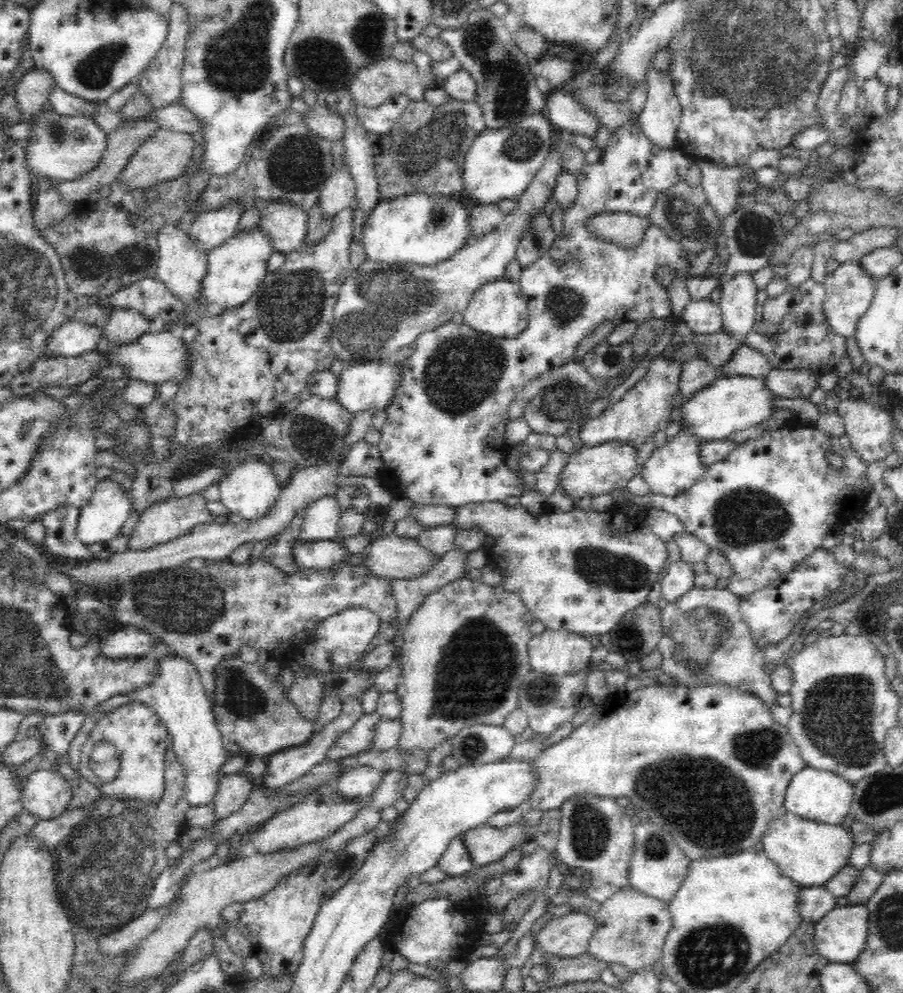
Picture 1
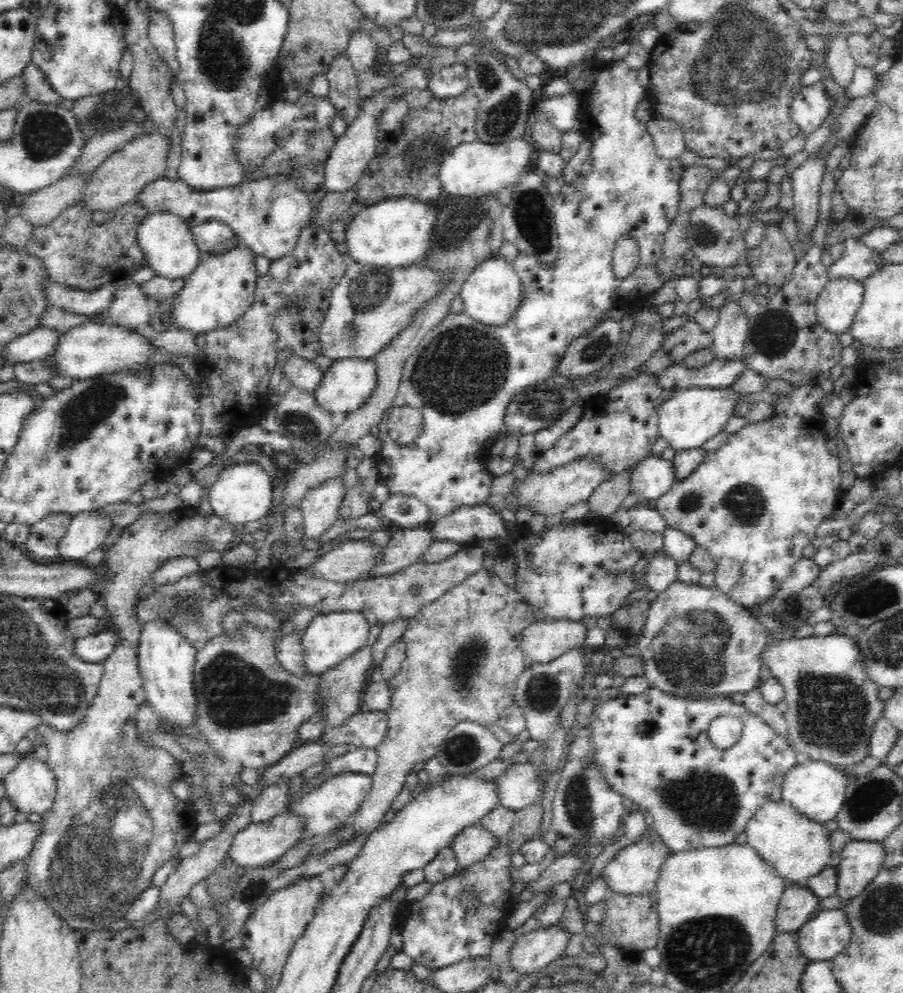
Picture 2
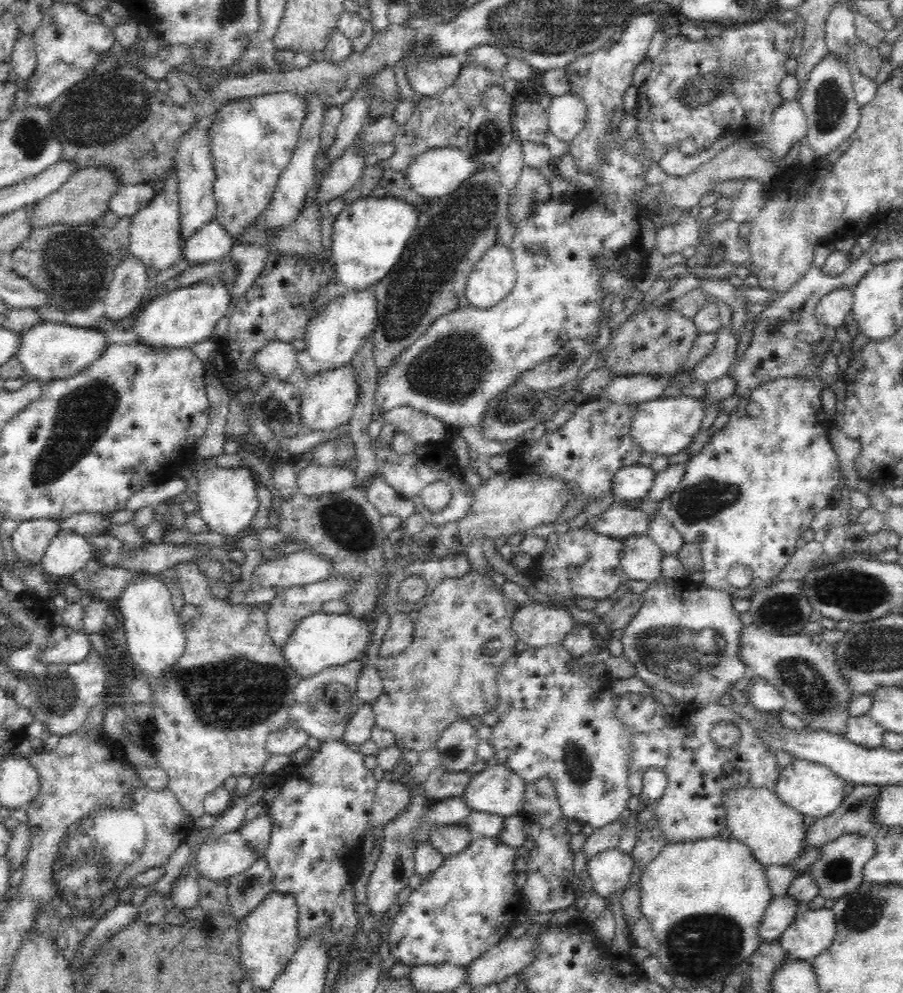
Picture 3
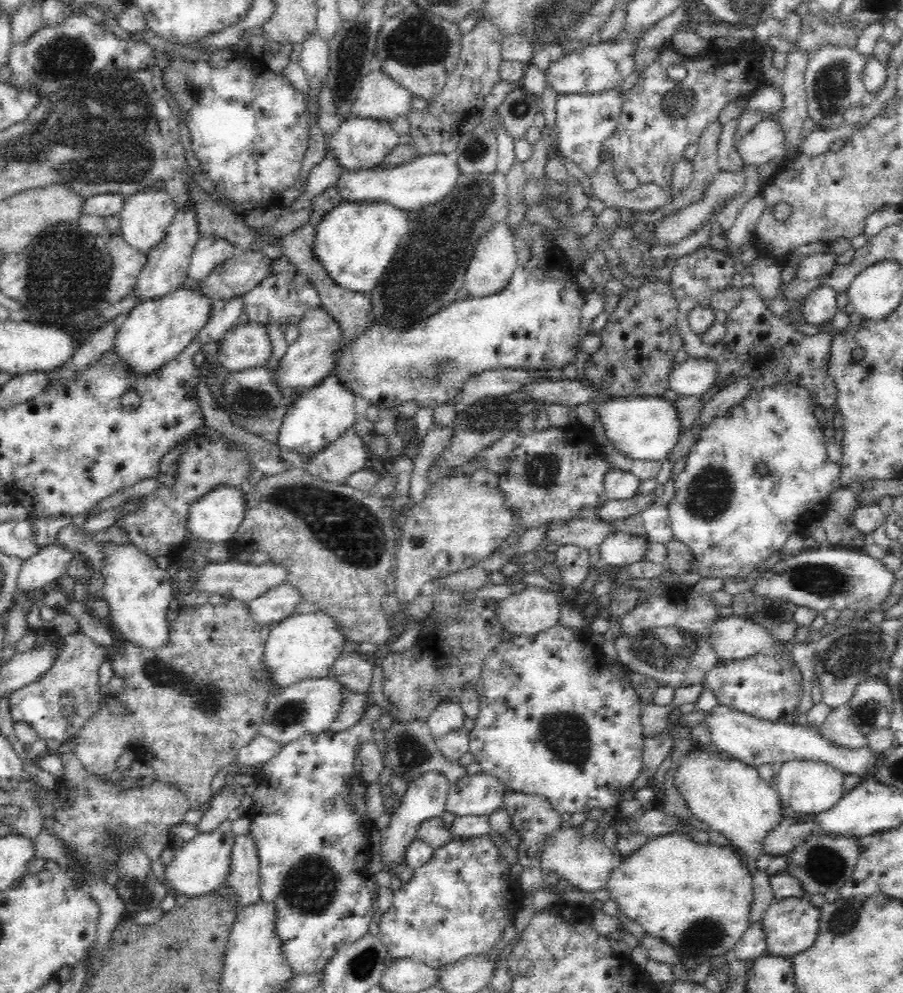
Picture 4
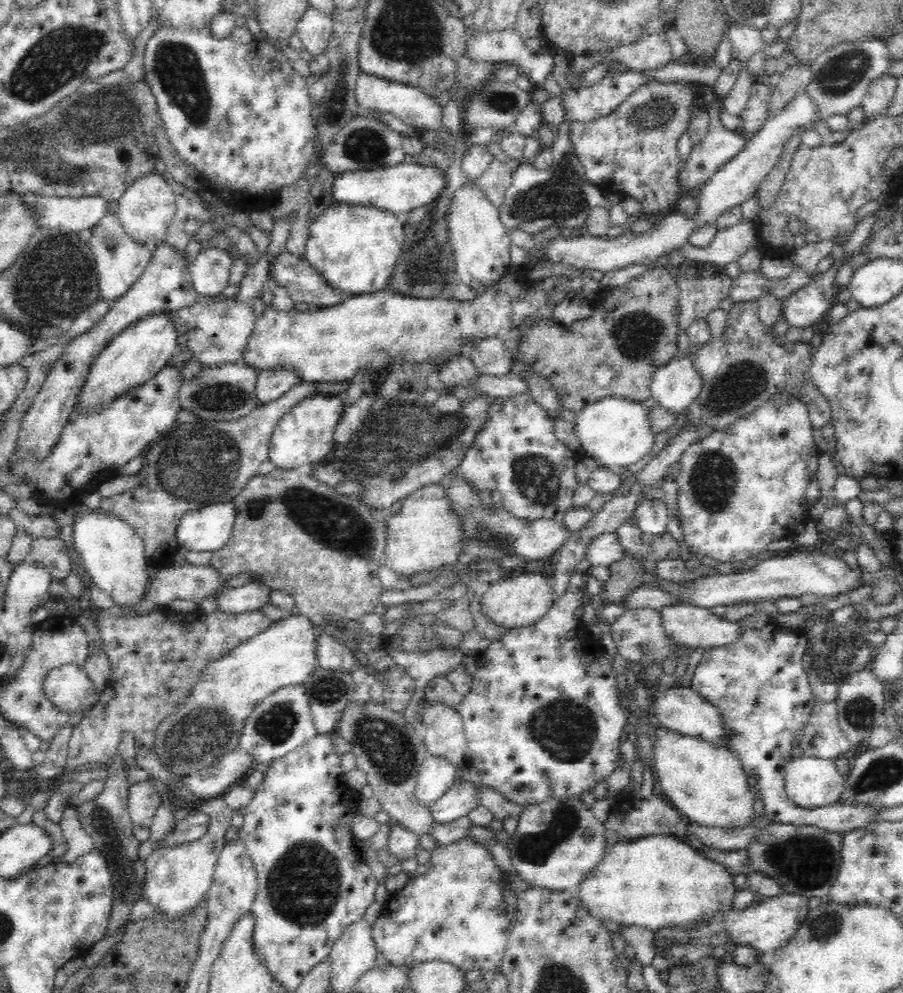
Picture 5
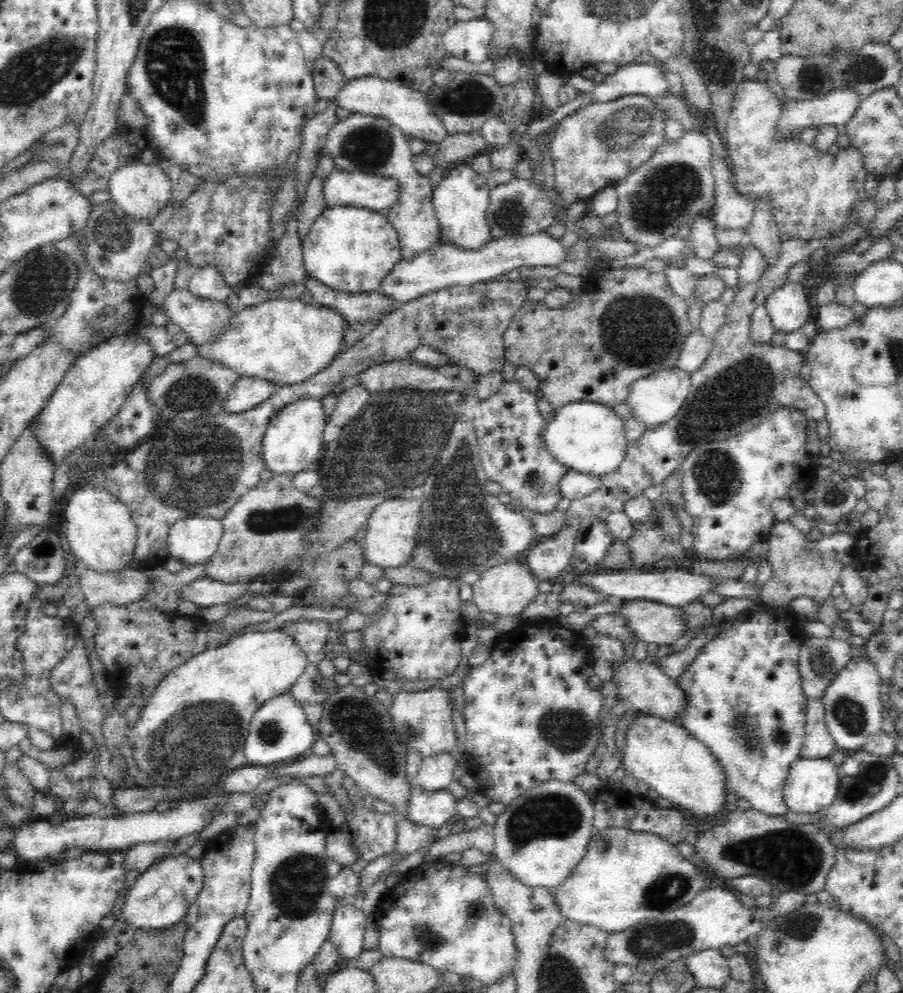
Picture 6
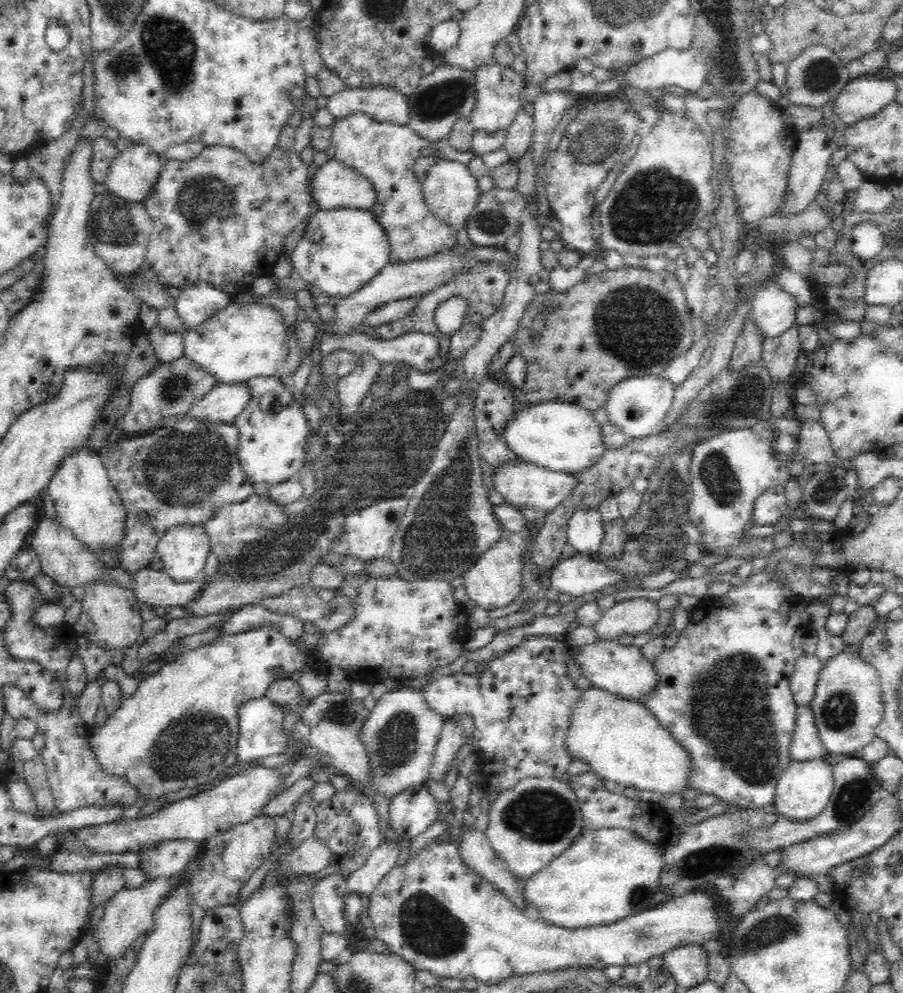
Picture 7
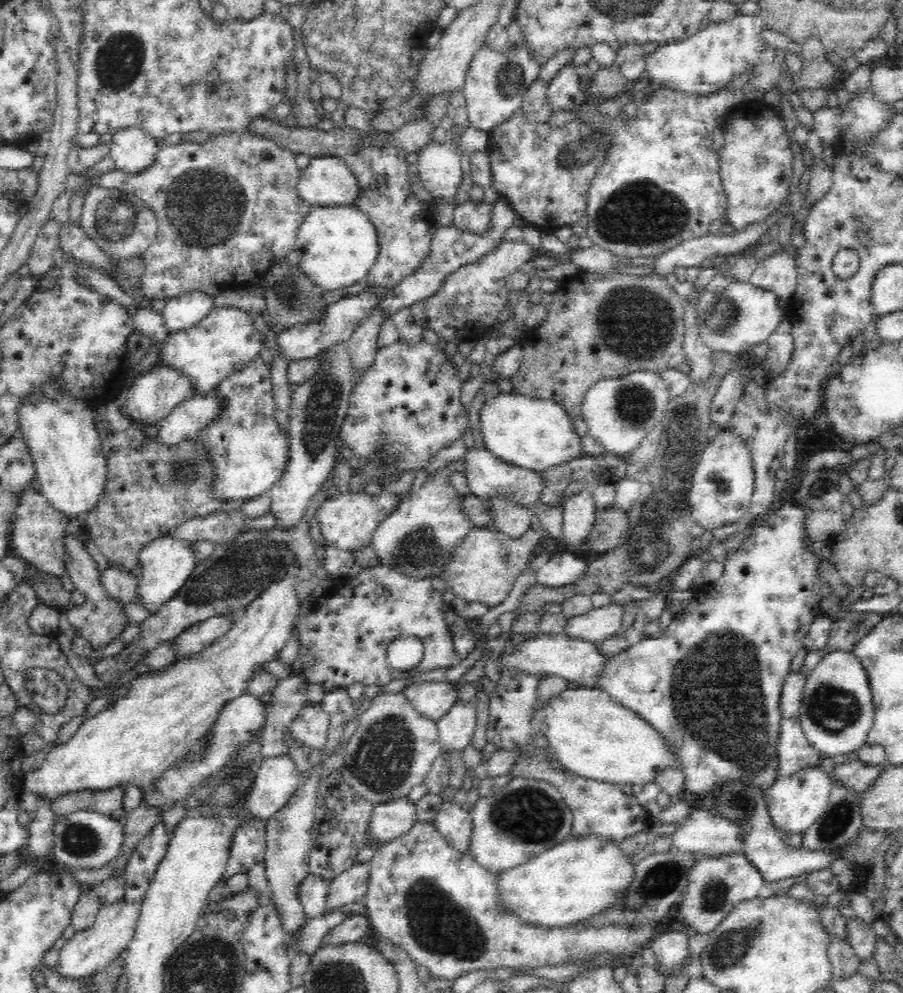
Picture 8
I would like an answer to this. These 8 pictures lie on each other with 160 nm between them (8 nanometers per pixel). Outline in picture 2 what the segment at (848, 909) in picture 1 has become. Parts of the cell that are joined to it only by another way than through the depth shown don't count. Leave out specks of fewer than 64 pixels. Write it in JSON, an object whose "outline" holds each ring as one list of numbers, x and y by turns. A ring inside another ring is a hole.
{"outline":[[821,909,795,930,796,949,810,961,826,961,848,942,848,923,841,910]]}

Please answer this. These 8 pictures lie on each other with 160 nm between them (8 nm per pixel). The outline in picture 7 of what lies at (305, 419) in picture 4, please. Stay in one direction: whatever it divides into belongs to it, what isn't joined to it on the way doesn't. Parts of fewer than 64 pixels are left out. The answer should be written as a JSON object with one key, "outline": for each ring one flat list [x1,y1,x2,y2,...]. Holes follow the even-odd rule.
{"outline":[[256,374,244,378,240,384,248,391,248,400,244,402,242,410,228,422,228,426,232,426,237,433,232,456,236,468,240,469,241,480,253,488,254,484,274,485,293,479,302,466,302,442,308,433,302,417,301,402,292,399,289,390,276,376]]}

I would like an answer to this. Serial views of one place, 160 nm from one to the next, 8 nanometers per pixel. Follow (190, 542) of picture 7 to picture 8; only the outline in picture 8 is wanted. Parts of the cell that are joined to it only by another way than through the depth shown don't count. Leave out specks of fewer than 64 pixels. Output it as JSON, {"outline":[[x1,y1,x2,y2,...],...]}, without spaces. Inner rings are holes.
{"outline":[[153,539,139,550,136,554,136,567,140,568,140,576,136,577,134,590,143,606,154,609,163,605,184,584,194,565,198,563,189,550,189,545,186,541]]}

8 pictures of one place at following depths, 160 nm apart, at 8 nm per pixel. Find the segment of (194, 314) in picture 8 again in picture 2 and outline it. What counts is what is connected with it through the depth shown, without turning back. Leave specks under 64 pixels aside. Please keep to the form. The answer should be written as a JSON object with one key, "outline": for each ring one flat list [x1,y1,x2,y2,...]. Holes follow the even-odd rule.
{"outline":[[205,220,201,223,189,223,189,229,196,249,202,253,230,242,235,236,233,228,222,221]]}

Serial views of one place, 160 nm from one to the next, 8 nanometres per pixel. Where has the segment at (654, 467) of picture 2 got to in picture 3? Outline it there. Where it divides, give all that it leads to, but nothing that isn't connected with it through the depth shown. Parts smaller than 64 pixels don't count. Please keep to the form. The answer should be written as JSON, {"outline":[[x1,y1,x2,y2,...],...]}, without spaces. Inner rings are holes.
{"outline":[[632,464,612,474,610,493,616,500,632,500,642,496,654,480,655,473,650,466]]}

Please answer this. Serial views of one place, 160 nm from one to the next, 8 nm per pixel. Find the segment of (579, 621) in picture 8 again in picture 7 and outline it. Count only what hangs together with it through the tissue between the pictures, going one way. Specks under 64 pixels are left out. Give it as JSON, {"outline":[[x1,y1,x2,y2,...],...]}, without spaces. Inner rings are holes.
{"outline":[[641,598,612,601,611,608,600,612,600,618,590,626,601,641,617,639,624,633,634,633,648,628,656,618,655,602]]}

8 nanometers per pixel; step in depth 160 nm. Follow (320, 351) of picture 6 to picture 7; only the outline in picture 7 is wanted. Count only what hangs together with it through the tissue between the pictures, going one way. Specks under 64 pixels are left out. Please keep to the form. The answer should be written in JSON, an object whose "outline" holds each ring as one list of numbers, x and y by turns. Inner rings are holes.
{"outline":[[240,299,224,306,194,329,184,331,181,357,220,384,240,383,256,374,281,379,286,374,292,376,301,363,302,349,295,336,285,330,280,314,270,305]]}

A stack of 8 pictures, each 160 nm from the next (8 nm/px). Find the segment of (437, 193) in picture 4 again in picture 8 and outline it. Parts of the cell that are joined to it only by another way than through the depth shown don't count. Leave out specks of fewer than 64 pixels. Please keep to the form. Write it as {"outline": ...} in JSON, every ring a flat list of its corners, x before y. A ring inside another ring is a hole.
{"outline":[[312,155,306,168,299,170,296,196,312,207,352,205,357,182,354,173,338,157]]}

